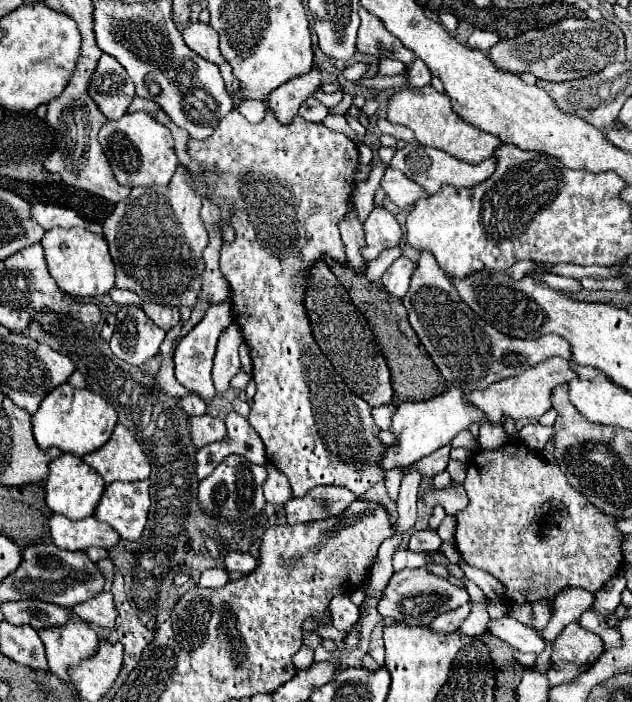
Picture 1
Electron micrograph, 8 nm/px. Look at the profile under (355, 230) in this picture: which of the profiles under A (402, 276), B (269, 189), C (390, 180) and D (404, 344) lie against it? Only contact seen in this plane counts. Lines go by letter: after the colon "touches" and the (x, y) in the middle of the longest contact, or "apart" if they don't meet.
A: apart
B: touches (340, 234)
C: apart
D: touches (354, 268)

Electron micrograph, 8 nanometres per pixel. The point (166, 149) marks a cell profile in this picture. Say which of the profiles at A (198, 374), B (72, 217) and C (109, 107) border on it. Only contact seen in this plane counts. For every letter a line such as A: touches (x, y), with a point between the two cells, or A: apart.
A: apart
B: apart
C: touches (117, 117)

